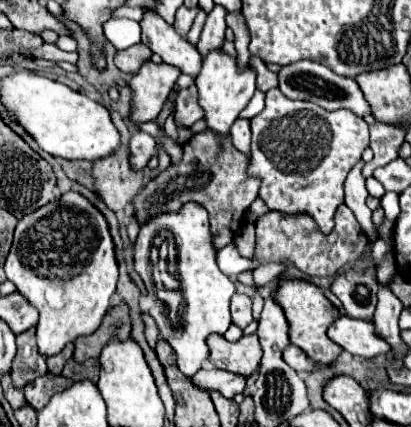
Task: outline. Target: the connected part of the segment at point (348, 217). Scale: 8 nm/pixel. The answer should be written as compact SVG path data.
M340 205L340 209L336 211L336 227L332 235L320 235L314 229L312 219L308 217L300 217L300 215L292 217L292 215L284 215L278 211L268 211L256 223L254 259L260 263L288 263L304 271L306 275L334 277L344 265L360 259L366 247L368 247L366 235L364 231L360 231L360 225L354 213L346 205Z

